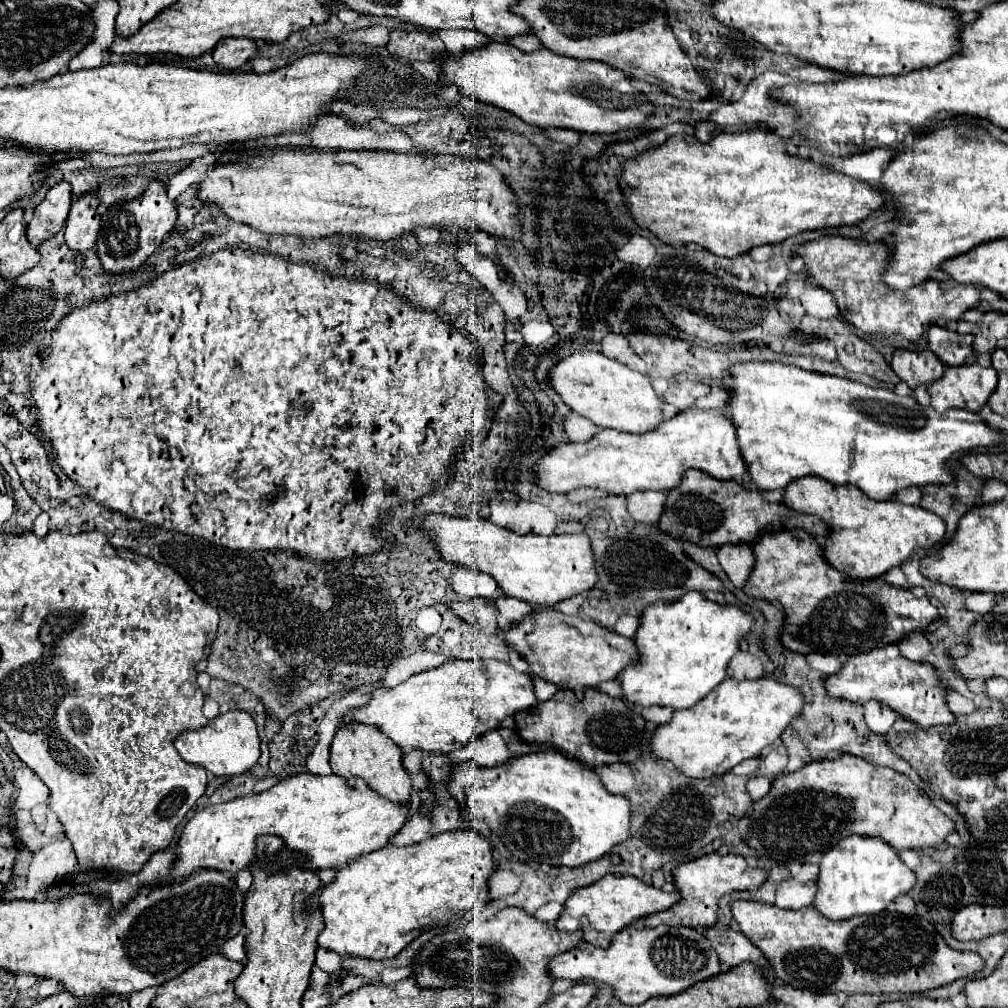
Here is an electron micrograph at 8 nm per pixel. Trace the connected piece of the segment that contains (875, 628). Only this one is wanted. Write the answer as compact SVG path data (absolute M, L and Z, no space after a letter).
M776 532L776 536L762 536L754 546L756 566L744 586L744 592L754 598L766 598L770 602L780 602L786 612L786 628L782 632L782 644L800 654L820 652L820 654L838 654L852 656L860 652L870 652L878 646L898 644L908 634L916 630L926 630L936 622L938 608L928 600L928 596L914 596L910 590L896 588L880 578L876 580L852 580L844 572L836 570L824 558L822 544L808 532Z

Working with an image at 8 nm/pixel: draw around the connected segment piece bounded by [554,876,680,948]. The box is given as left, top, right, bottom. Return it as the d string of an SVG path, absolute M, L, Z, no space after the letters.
M604 876L602 880L598 880L596 884L590 884L588 888L580 888L576 890L568 900L566 900L566 908L560 914L560 918L554 922L556 928L564 930L564 932L576 932L582 930L584 940L600 946L600 948L608 948L610 940L622 930L628 928L632 922L644 920L646 916L660 912L660 910L668 910L670 906L680 902L680 892L666 892L662 888L654 888L644 884L642 880L636 880L634 876Z

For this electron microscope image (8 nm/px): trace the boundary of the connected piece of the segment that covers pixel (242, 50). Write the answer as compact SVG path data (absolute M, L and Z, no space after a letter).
M224 38L214 48L214 60L226 70L236 70L258 54L258 46L248 38Z

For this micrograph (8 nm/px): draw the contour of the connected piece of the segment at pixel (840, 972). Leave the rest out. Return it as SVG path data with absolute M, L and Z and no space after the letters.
M732 902L734 920L752 944L756 944L774 968L774 976L794 988L806 988L812 992L850 992L850 994L918 994L940 988L960 978L978 974L984 968L984 960L974 952L952 950L938 930L920 916L904 916L898 912L880 912L872 916L854 916L848 920L830 920L814 906L802 910L784 910L762 902Z

